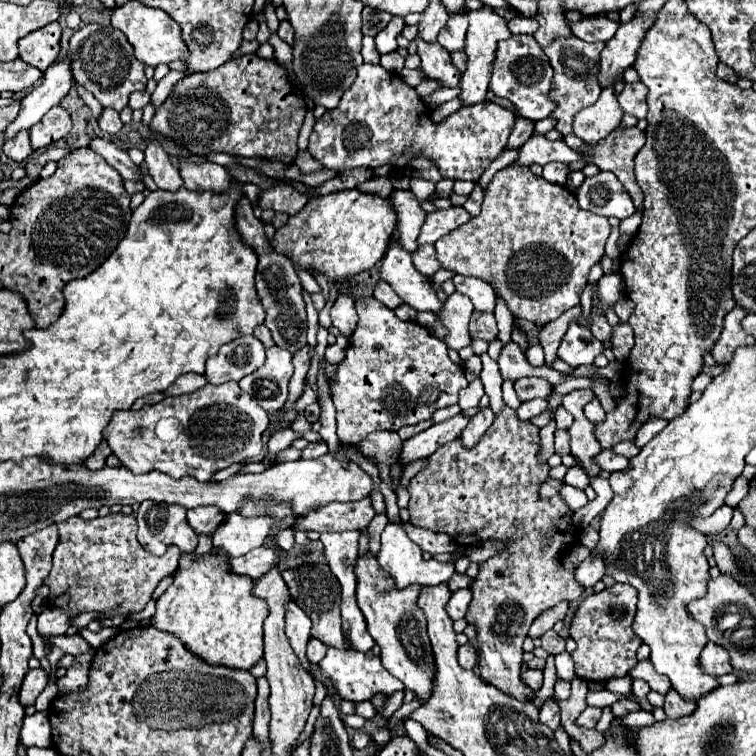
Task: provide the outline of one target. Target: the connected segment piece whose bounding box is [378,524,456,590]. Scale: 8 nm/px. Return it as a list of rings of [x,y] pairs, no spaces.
[[[388,524],[382,532],[382,548],[378,554],[378,564],[394,578],[396,588],[406,588],[408,584],[440,584],[446,582],[454,574],[454,564],[436,562],[436,560],[426,560],[422,556],[423,552],[420,546],[416,546],[414,542],[406,536],[404,528],[400,524]]]

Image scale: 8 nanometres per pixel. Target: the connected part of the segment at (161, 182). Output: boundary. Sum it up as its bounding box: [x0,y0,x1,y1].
[144,140,184,190]

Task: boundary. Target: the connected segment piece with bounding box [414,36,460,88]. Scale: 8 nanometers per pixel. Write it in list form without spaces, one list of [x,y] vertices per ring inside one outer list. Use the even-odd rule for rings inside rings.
[[[414,38],[418,46],[418,56],[422,60],[422,70],[428,78],[436,78],[442,82],[442,86],[454,88],[460,84],[460,74],[456,74],[456,68],[452,66],[450,52],[444,50],[438,42],[426,42],[424,38]]]

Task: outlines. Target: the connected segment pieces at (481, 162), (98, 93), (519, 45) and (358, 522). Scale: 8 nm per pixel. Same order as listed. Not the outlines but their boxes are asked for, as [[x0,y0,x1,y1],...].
[[308,64,514,182],[68,24,146,112],[488,34,552,120],[296,498,374,532]]

